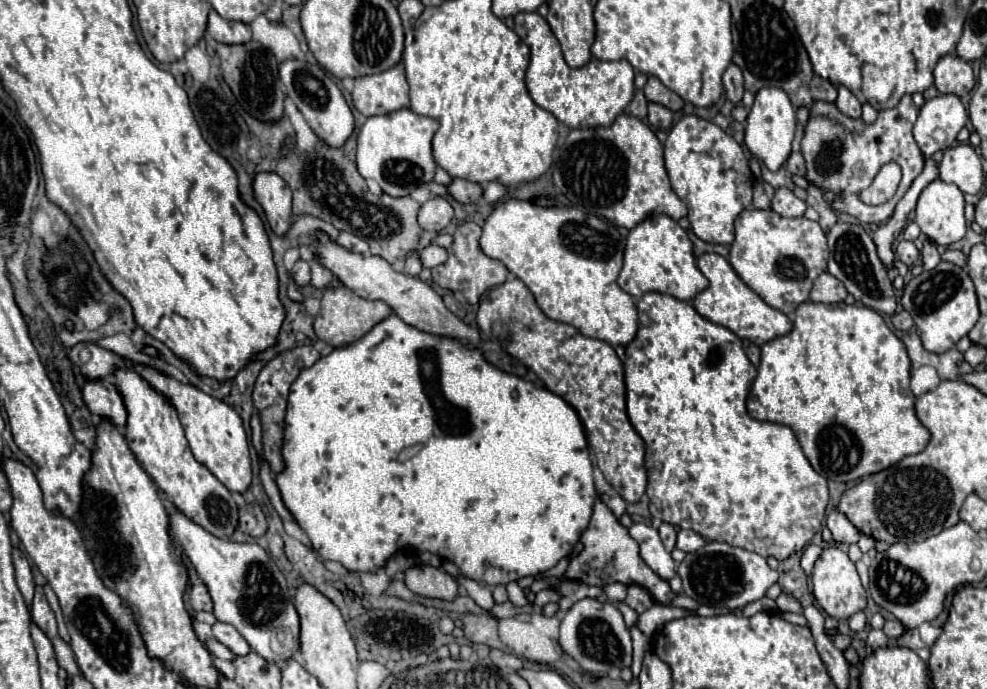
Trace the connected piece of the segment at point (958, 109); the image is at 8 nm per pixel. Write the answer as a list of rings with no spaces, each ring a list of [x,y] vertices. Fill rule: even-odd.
[[[941,94],[941,96],[927,100],[921,106],[919,118],[913,128],[915,142],[919,144],[923,156],[929,158],[933,152],[949,148],[955,142],[959,130],[965,126],[965,122],[967,122],[967,110],[957,96]],[[935,130],[945,132],[943,142],[937,142],[933,138]]]

